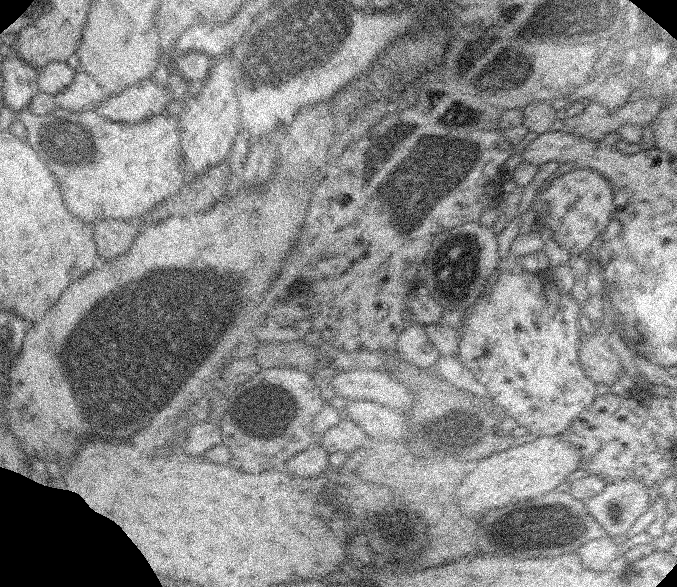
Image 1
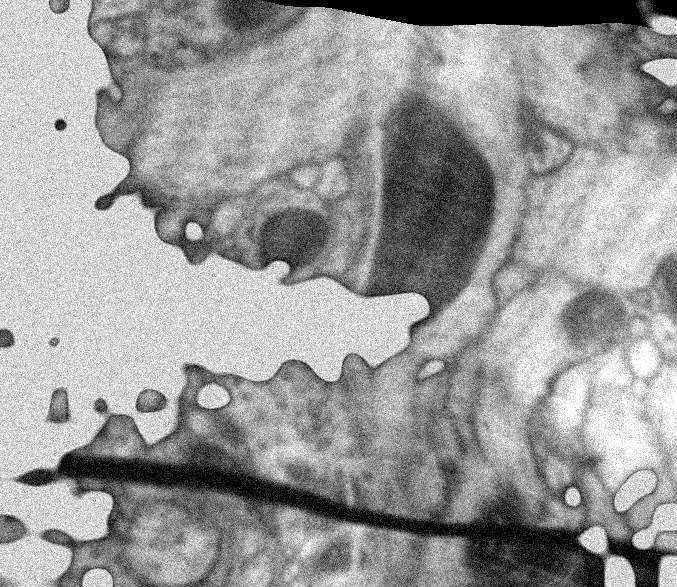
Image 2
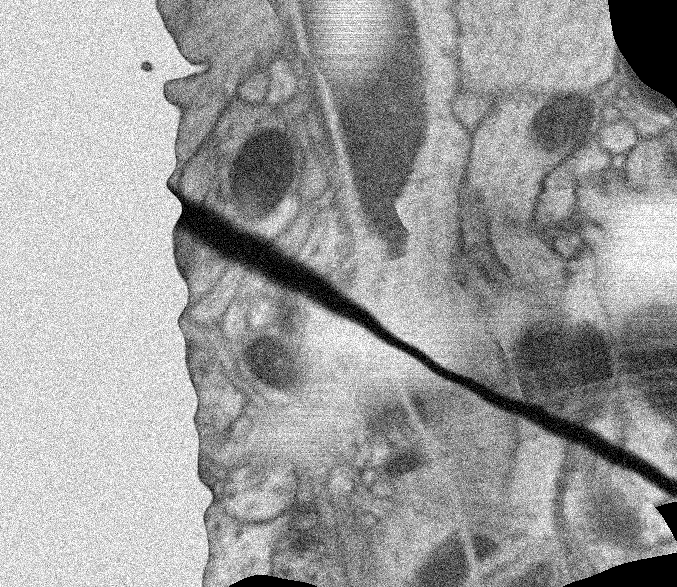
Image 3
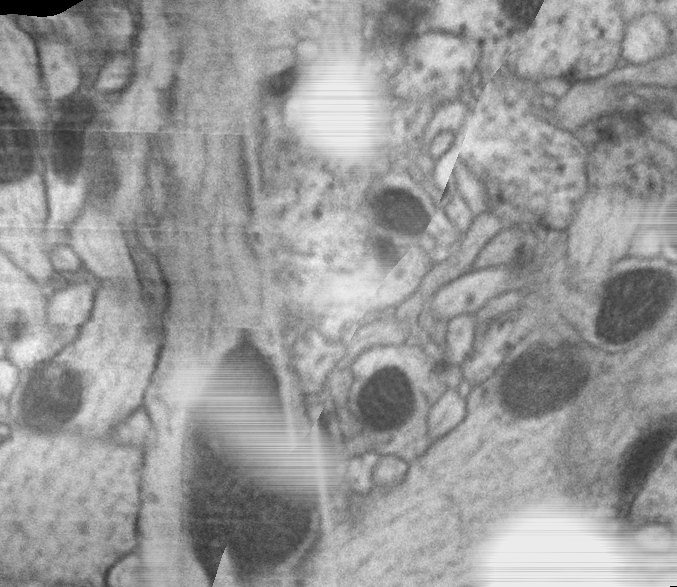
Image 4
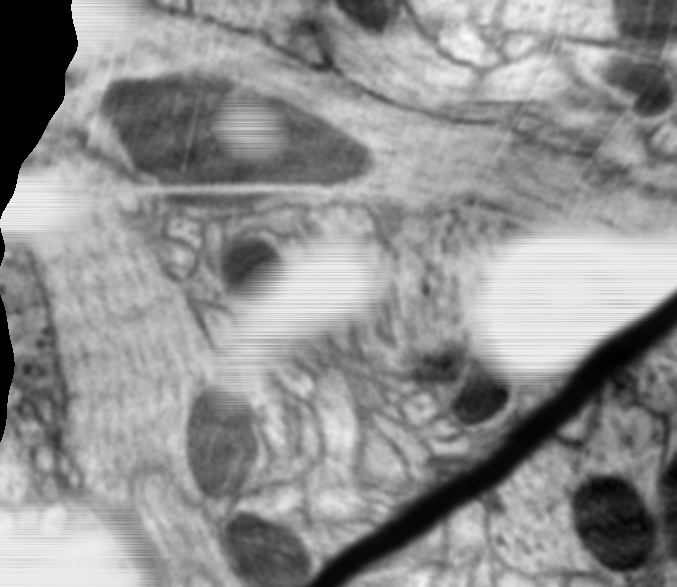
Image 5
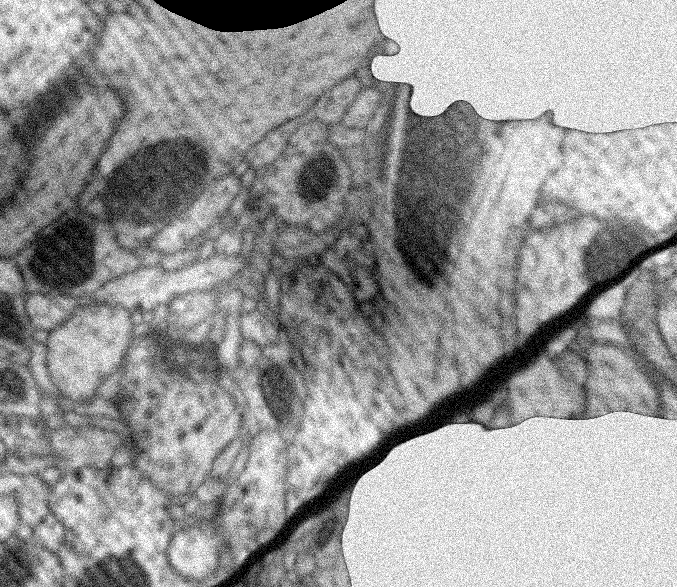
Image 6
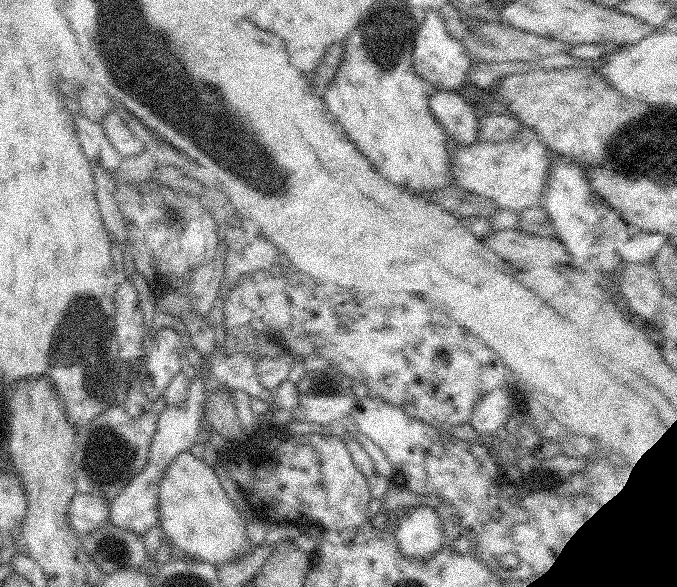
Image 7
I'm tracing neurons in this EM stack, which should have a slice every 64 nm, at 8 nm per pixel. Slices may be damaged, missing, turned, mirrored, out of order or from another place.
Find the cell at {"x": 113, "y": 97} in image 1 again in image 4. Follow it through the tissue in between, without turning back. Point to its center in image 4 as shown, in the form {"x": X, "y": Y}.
{"x": 64, "y": 309}

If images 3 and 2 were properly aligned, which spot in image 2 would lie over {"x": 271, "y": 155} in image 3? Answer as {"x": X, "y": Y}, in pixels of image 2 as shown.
{"x": 306, "y": 232}

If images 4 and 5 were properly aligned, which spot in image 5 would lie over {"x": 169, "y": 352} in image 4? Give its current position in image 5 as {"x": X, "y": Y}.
{"x": 382, "y": 106}

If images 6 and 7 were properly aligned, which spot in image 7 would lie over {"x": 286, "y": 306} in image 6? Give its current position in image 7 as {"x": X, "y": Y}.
{"x": 273, "y": 330}

